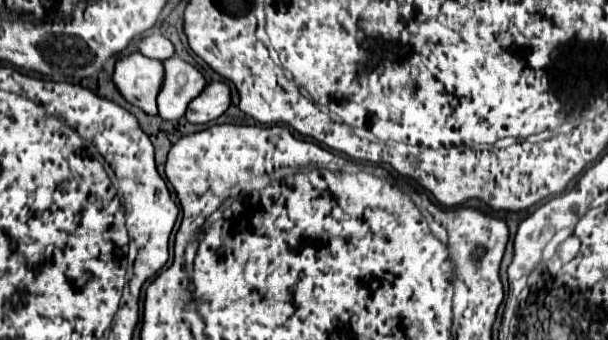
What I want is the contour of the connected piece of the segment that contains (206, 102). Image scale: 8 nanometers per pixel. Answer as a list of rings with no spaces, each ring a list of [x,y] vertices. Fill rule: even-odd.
[[[224,82],[208,84],[186,108],[186,120],[192,124],[208,124],[222,116],[230,106],[230,88]]]

